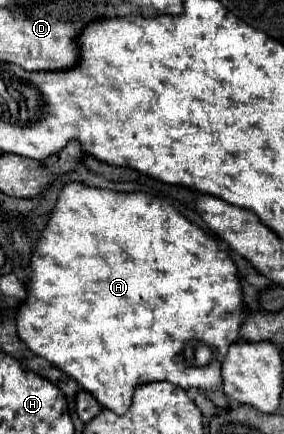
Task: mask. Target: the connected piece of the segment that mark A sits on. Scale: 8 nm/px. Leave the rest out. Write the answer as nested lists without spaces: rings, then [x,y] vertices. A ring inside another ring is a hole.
[[[68,183],[64,185],[58,203],[50,215],[50,221],[46,229],[42,231],[42,237],[32,253],[32,279],[28,283],[28,297],[22,303],[16,325],[18,325],[18,335],[20,339],[32,349],[36,355],[48,359],[54,363],[58,369],[66,371],[72,379],[78,381],[82,389],[92,393],[104,409],[110,409],[118,415],[126,413],[132,401],[132,393],[138,385],[154,383],[154,381],[168,381],[174,383],[176,387],[182,389],[218,389],[222,387],[222,377],[220,377],[220,365],[224,361],[224,355],[232,343],[240,341],[240,327],[246,319],[246,303],[244,303],[244,291],[240,285],[238,277],[238,267],[232,261],[232,257],[218,247],[218,241],[210,237],[206,231],[190,223],[178,209],[168,205],[164,199],[152,197],[148,193],[118,193],[118,191],[108,191],[108,189],[96,189],[96,187],[86,187],[82,183]],[[206,345],[212,349],[212,359],[206,365],[200,365],[196,361],[196,347]]]

